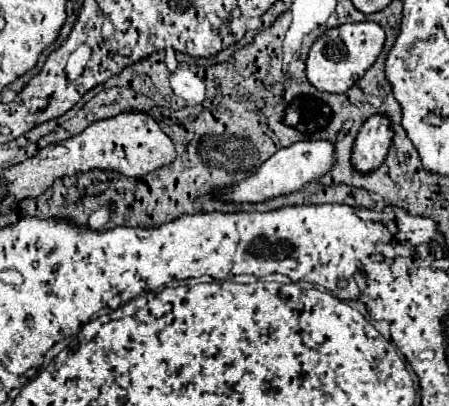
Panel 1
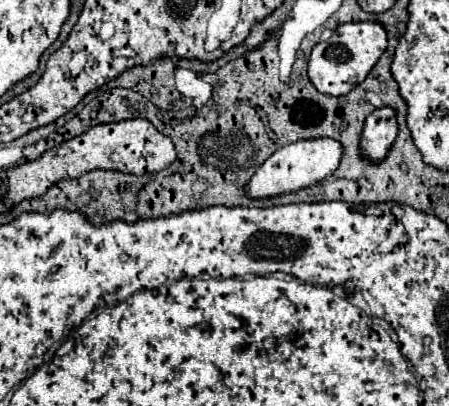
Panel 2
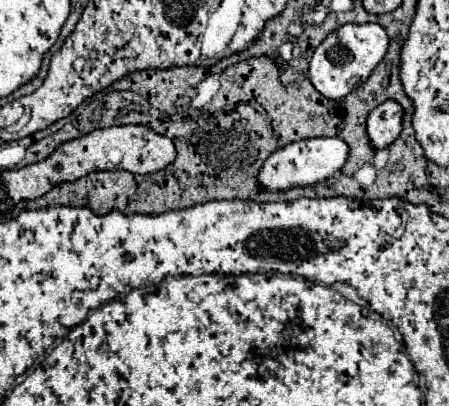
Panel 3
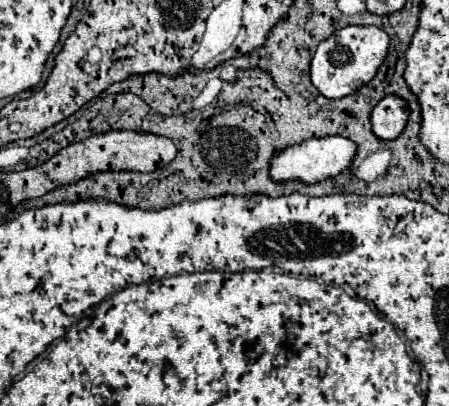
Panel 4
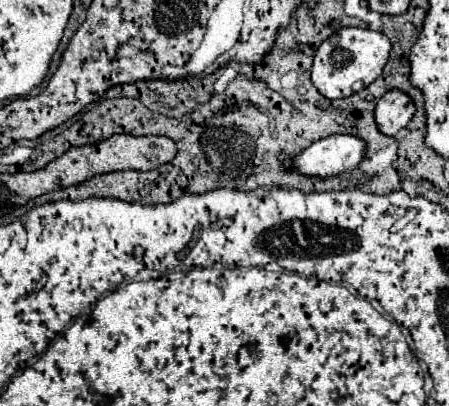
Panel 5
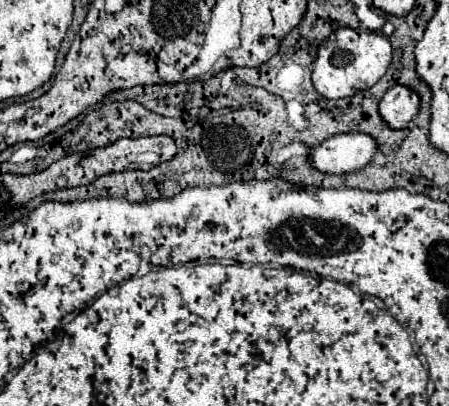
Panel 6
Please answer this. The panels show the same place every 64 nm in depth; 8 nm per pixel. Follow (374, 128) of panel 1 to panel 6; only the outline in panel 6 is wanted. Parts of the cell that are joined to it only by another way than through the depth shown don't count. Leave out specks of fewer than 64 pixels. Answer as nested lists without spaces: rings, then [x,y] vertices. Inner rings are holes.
[[[392,86],[380,100],[380,116],[392,130],[402,130],[418,112],[418,96],[404,86]]]

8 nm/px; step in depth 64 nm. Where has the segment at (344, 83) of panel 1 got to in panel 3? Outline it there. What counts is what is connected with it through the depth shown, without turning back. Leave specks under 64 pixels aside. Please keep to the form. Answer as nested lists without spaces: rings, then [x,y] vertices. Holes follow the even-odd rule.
[[[344,24],[334,30],[312,54],[310,82],[330,100],[348,96],[354,88],[364,84],[388,50],[388,36],[380,24]]]

